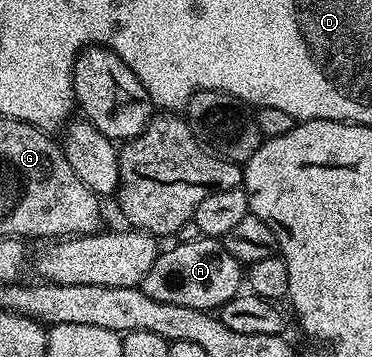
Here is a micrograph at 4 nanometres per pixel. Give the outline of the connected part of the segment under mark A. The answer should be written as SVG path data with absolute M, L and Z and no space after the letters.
M202 236L195 243L173 244L170 250L162 249L157 255L155 264L151 264L151 272L141 281L139 287L144 294L151 296L151 300L159 300L167 304L183 304L183 308L216 311L230 302L235 295L243 290L243 264L231 252L227 252L218 239Z

